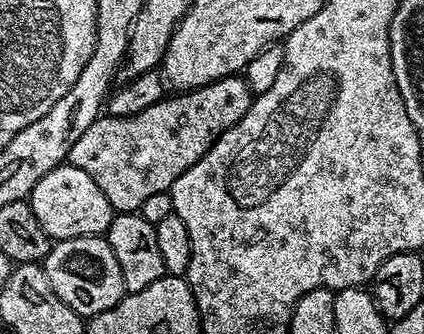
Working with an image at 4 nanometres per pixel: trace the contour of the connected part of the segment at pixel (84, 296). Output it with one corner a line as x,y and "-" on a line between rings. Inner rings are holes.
104,236
76,237
66,241
58,241
50,248
43,262
47,283
51,283
51,291
83,318
91,318
115,307
125,296
123,271
119,271
119,263
115,259
115,251
111,251
108,240

